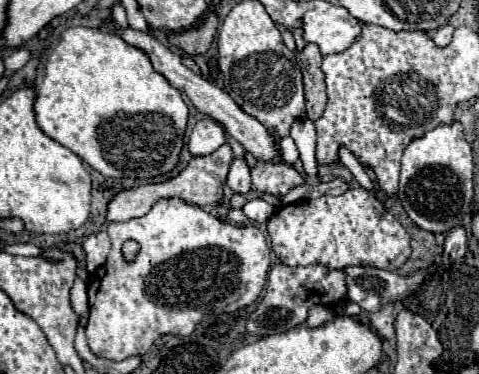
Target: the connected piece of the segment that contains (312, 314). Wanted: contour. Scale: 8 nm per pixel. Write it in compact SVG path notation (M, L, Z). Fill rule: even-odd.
M313 306L313 308L309 308L309 316L307 316L307 326L311 326L311 328L315 328L315 326L319 326L319 324L323 324L325 320L331 320L335 316L335 312L331 310L331 308L327 308L327 306Z

